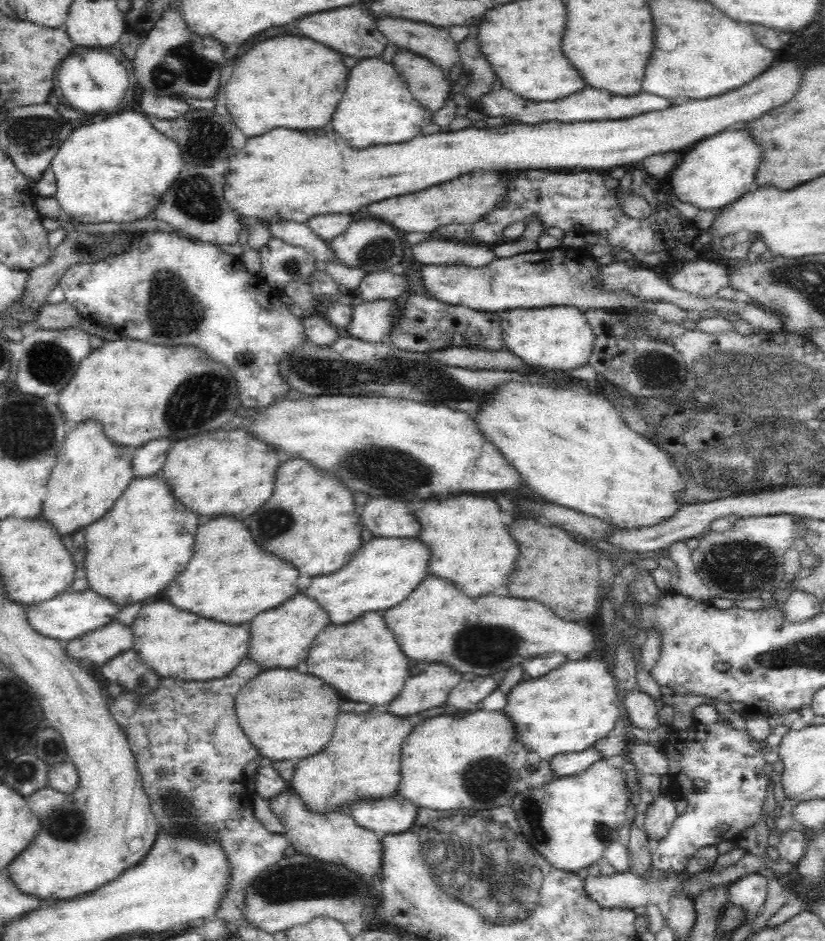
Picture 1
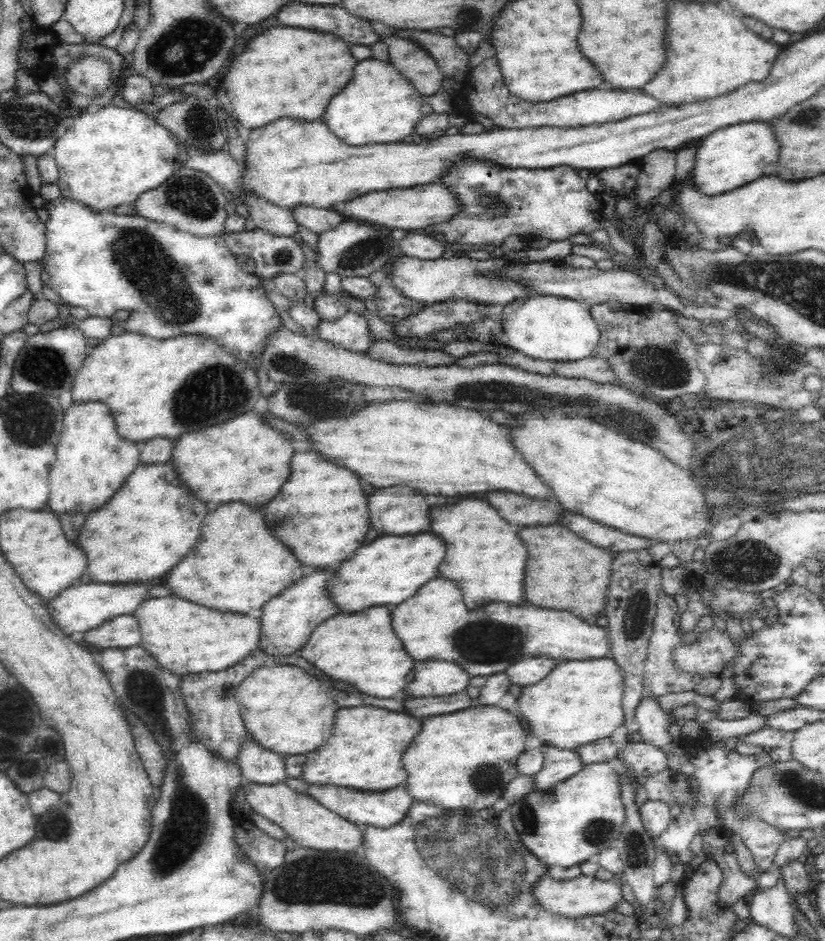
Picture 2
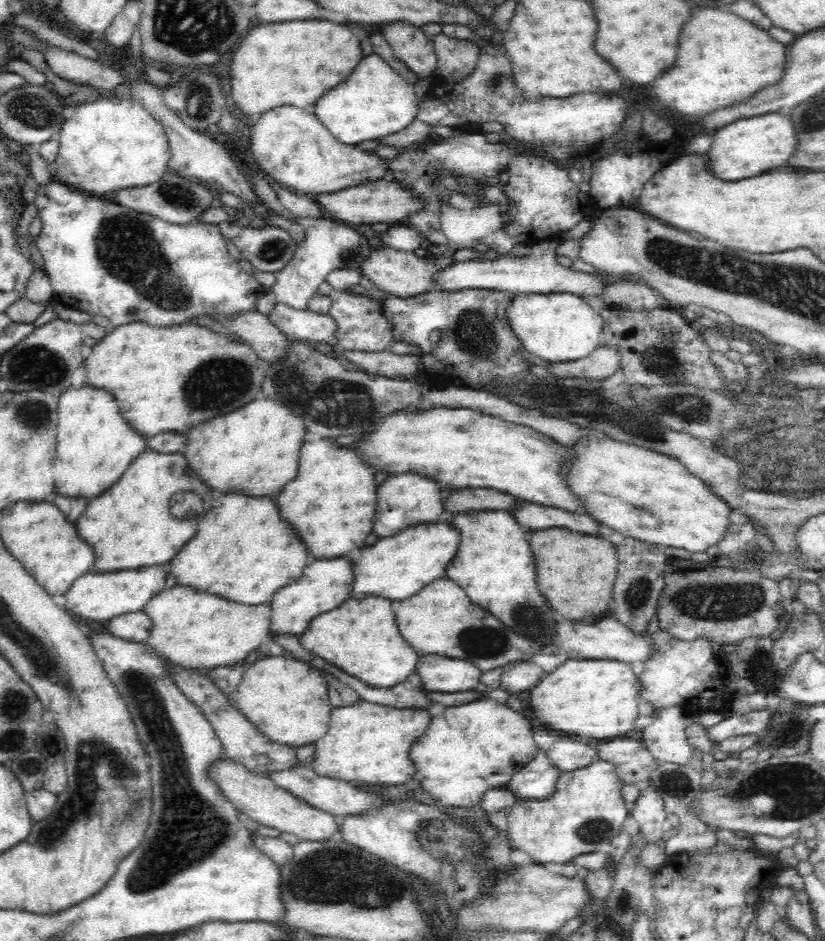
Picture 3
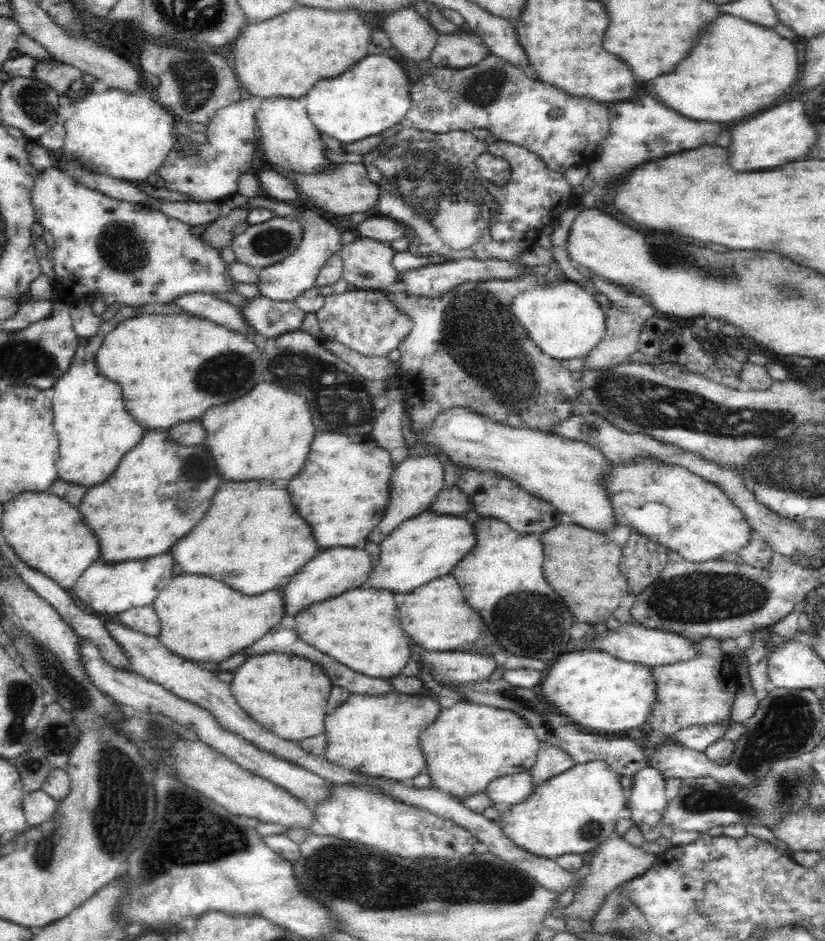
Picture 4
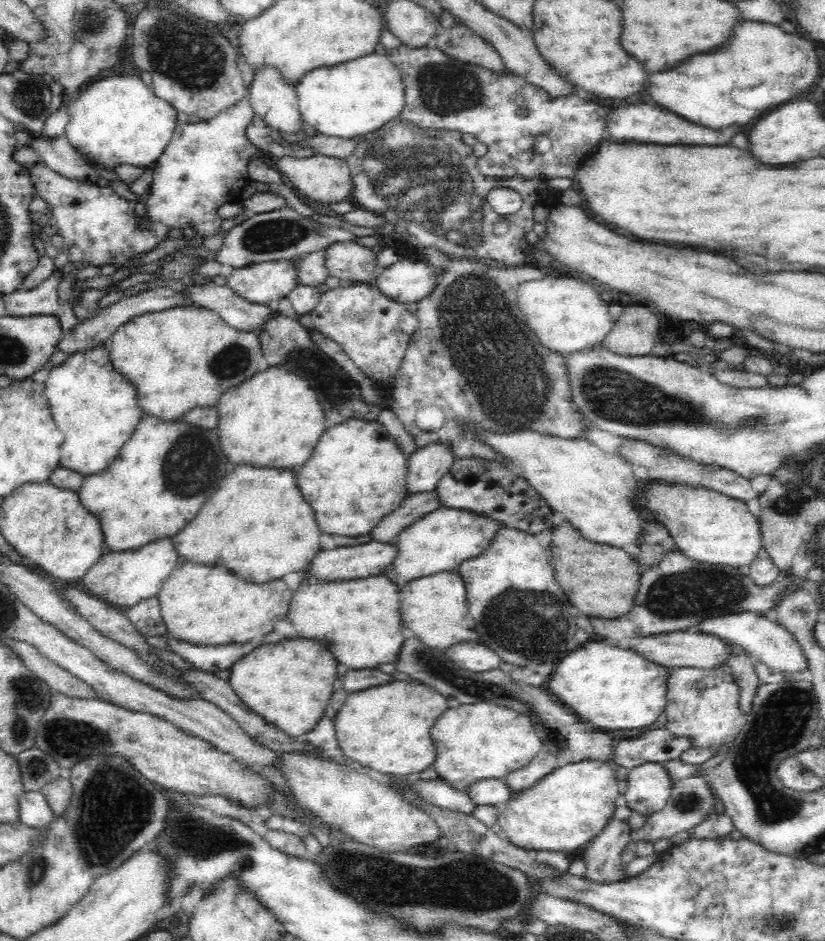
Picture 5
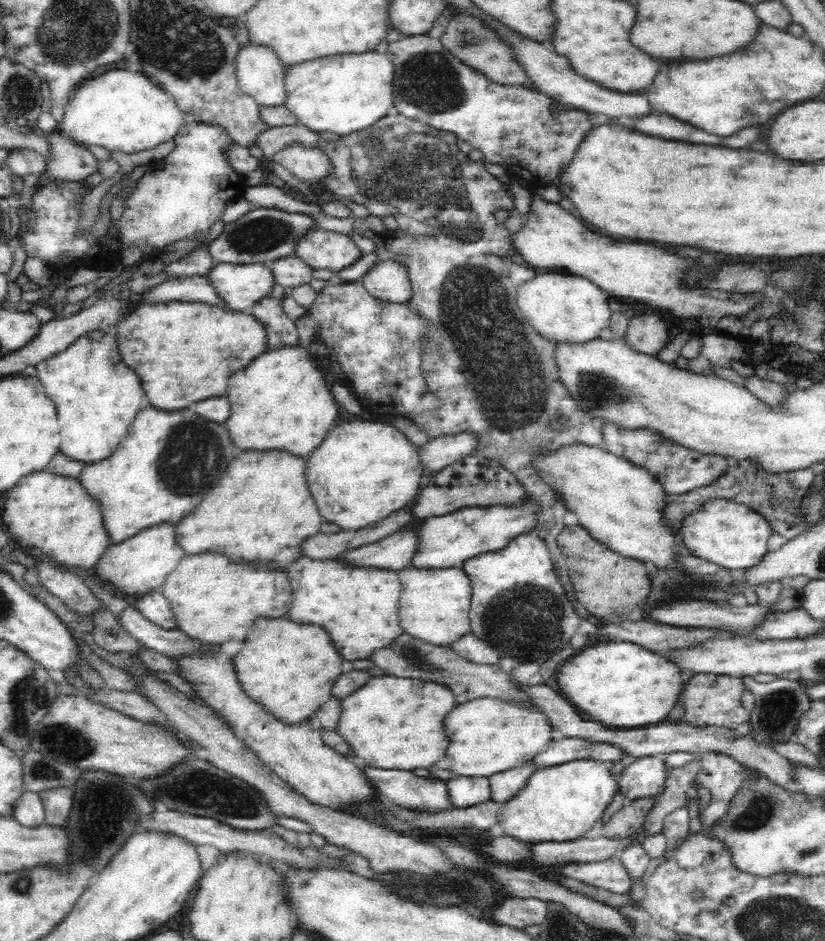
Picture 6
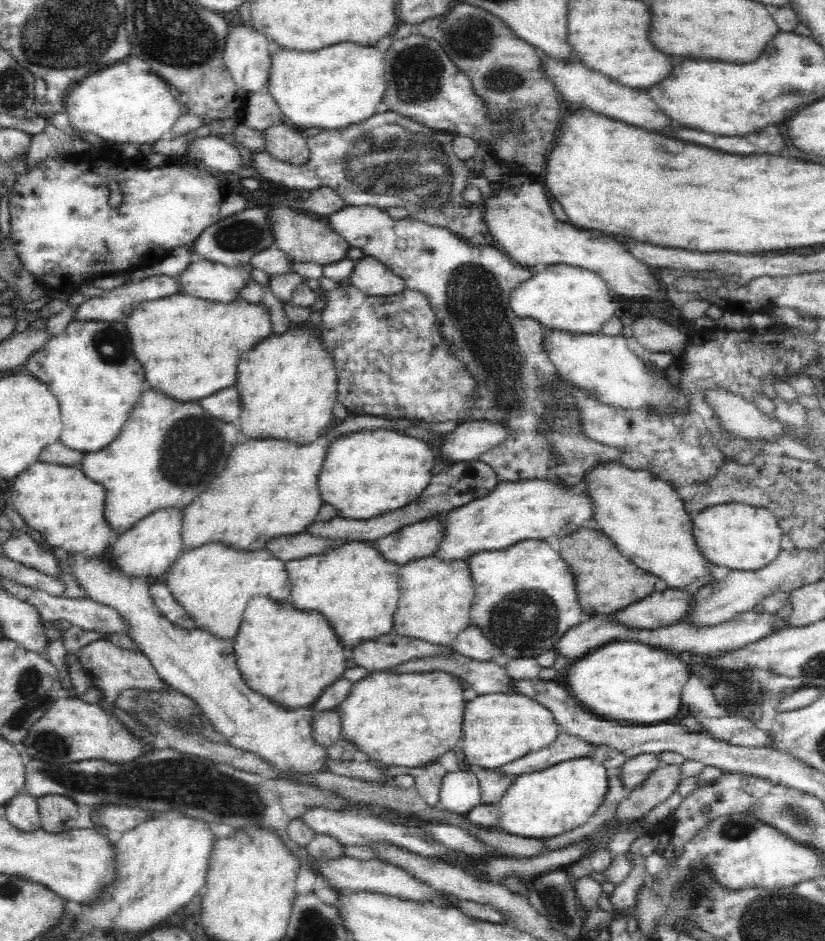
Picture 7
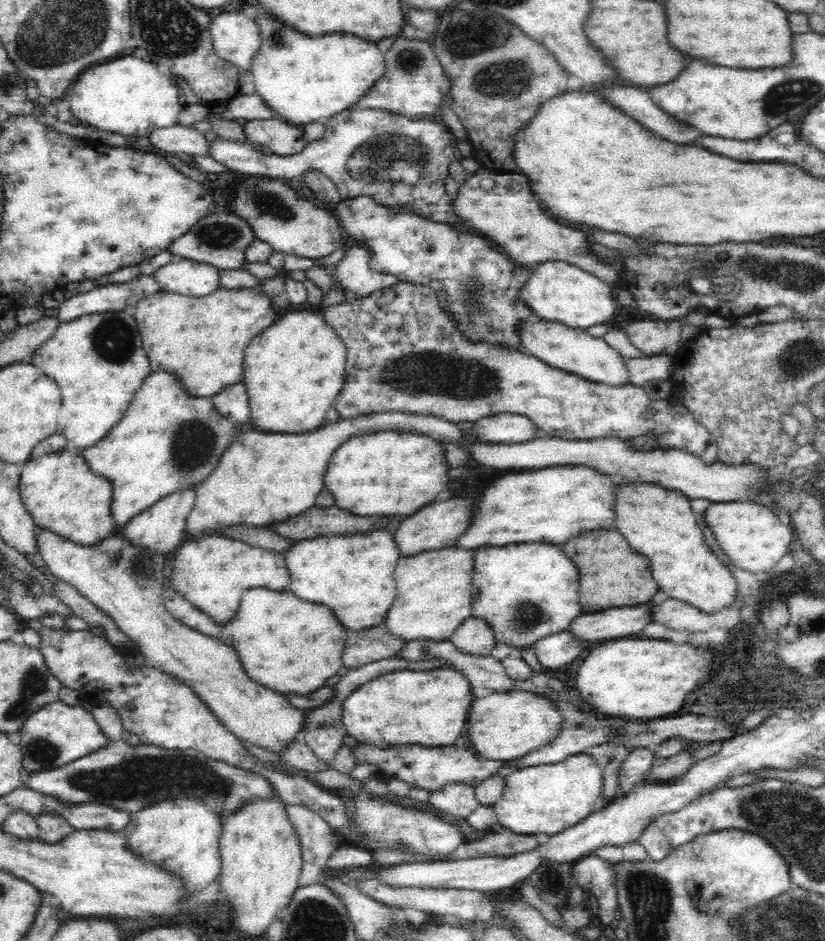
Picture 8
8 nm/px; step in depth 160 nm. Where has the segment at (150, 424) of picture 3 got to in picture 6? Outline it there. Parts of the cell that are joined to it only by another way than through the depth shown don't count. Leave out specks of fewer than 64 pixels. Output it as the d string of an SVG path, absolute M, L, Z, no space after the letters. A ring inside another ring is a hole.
M174 300L142 304L118 322L118 345L122 360L140 376L146 402L167 412L182 410L190 402L226 394L228 378L268 349L267 336L266 325L258 321L257 317L232 311L226 305L214 306L206 302Z

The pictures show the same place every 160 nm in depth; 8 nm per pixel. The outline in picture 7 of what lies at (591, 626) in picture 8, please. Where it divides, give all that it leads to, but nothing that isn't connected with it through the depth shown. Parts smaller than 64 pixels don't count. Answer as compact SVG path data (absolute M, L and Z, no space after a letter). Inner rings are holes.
M686 589L655 590L646 600L634 602L610 618L631 629L662 628L686 616L693 596Z

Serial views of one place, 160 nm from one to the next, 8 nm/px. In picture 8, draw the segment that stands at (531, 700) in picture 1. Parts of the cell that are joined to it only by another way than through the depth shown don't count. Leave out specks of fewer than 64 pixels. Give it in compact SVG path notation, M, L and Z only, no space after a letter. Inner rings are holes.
M612 640L588 650L576 674L576 688L582 698L602 715L643 722L672 716L680 710L686 694L710 674L715 654L713 648L678 646L668 640ZM674 674L676 678L664 678Z

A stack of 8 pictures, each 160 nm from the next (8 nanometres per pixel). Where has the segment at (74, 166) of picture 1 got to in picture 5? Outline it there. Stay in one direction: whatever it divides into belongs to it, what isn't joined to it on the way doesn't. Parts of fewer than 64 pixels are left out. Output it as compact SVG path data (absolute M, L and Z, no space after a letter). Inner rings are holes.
M110 74L88 82L68 102L69 122L64 134L70 144L92 164L112 169L116 164L151 168L172 140L177 125L177 110L159 99L138 76Z

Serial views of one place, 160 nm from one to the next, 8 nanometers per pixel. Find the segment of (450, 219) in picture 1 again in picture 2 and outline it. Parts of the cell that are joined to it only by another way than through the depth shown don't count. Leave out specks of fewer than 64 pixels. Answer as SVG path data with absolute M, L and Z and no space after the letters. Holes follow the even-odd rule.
M436 181L430 184L418 184L410 188L390 188L389 191L366 192L346 203L340 204L339 211L349 220L386 226L390 229L401 228L405 231L422 232L430 224L441 224L461 211L462 201L456 196L449 184Z

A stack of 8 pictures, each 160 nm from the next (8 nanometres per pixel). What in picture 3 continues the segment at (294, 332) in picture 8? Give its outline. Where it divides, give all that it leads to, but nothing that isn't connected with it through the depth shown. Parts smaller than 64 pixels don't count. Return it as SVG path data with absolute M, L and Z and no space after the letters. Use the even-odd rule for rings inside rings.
M269 396L261 398L262 402L250 404L248 408L244 408L244 412L206 420L196 424L186 433L187 444L182 454L186 456L188 470L200 476L207 487L246 496L274 496L298 474L300 450L306 441L305 422L294 412L294 408L290 410L289 406Z

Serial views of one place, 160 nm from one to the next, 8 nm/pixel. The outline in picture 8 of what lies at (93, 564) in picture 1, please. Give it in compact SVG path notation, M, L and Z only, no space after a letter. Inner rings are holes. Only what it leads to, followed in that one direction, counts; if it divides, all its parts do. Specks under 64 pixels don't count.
M152 372L135 392L124 416L90 448L84 449L84 459L90 470L98 476L108 478L112 483L113 501L111 513L115 524L124 526L142 510L154 502L168 496L170 492L197 487L206 476L214 472L220 456L226 452L228 444L236 440L236 426L222 416L212 404L211 397L190 396L180 380L170 372Z

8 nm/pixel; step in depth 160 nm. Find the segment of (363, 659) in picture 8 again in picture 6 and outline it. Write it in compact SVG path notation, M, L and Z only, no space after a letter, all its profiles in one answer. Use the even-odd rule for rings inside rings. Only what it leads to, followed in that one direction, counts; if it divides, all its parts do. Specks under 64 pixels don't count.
M404 632L392 640L388 646L370 652L370 656L366 659L373 662L386 675L444 684L453 690L458 703L465 703L469 700L482 698L482 696L492 696L532 706L532 701L528 701L528 695L518 689L517 680L511 673L504 672L498 664L474 664L462 658L451 646L433 645L409 634L404 634Z

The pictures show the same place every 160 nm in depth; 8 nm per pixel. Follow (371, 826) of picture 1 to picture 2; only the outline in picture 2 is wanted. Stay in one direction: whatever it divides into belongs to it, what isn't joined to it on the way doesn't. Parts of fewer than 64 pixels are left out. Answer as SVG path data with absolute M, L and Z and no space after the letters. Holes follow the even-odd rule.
M286 776L284 783L295 792L306 796L314 797L319 804L328 808L331 812L342 816L342 819L352 822L356 826L372 826L379 828L389 828L397 824L410 809L414 799L407 792L403 785L388 789L386 791L358 791L354 788L323 786L322 784L307 783L301 777Z

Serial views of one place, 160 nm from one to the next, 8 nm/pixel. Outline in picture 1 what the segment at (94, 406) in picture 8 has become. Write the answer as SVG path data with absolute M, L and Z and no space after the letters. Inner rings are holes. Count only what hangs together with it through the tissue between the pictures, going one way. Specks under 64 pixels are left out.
M96 422L70 428L64 446L58 450L57 463L47 482L40 518L54 527L61 537L88 528L116 504L135 478L132 449L110 442Z

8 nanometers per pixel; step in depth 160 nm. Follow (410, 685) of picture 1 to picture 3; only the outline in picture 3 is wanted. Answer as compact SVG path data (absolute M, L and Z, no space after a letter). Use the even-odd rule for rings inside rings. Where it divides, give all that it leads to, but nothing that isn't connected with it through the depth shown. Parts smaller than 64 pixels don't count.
M438 654L419 656L416 668L423 688L442 693L475 689L483 674L469 660Z

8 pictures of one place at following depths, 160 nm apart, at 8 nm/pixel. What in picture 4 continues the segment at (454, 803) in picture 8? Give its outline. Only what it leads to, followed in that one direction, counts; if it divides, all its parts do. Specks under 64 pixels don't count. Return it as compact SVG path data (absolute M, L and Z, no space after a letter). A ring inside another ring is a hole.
M524 771L490 780L486 784L484 792L490 797L493 805L498 804L507 807L527 800L528 796L534 791L535 785L532 783L530 773Z

